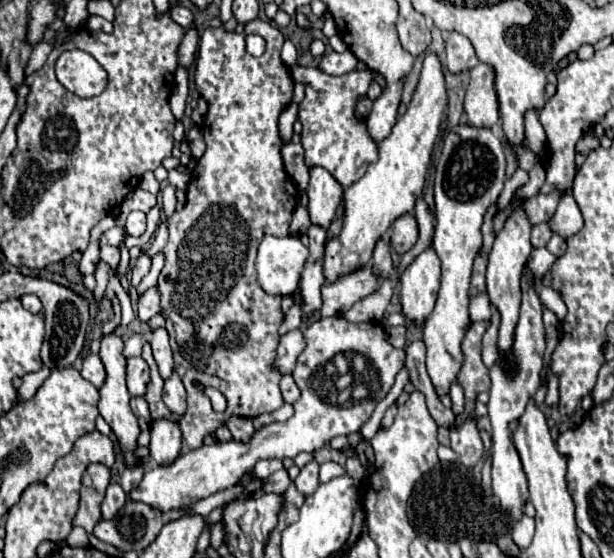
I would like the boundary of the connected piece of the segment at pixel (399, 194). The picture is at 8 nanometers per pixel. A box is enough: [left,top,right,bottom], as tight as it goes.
[323,53,447,281]

